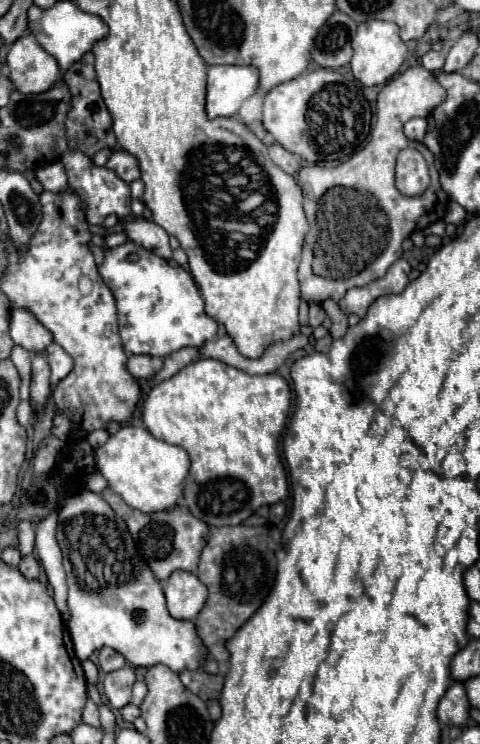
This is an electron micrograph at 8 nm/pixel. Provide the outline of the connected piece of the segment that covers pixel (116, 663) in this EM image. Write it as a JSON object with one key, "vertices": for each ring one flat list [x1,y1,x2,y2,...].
{"vertices":[[110,647,100,649,100,667,102,667,104,673,110,673,110,671,120,669,120,667,124,667,124,665,126,665,126,659,124,659,118,651,114,651,114,649,110,649]]}

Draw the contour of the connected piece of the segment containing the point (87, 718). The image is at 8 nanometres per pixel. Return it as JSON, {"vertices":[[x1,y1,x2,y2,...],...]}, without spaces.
{"vertices":[[88,700,84,707,84,723,94,727,100,726,99,706,92,700]]}

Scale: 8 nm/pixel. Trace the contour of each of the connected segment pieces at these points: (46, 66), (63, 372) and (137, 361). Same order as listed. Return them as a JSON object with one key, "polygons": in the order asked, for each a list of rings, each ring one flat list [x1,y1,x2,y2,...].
{"polygons":[[[32,35,16,39,8,49,10,81,20,93,44,93,60,77,58,61,44,51]],[[50,343,46,347,46,359,52,369,52,375,50,375,52,385,62,381,72,371,72,357,58,343]],[[132,355,128,357,128,371,136,379,152,379,164,365,164,359,160,357,148,357,148,355]]]}

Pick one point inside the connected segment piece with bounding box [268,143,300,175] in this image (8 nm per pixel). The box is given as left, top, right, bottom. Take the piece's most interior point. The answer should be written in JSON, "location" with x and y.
{"location":[287,161]}

